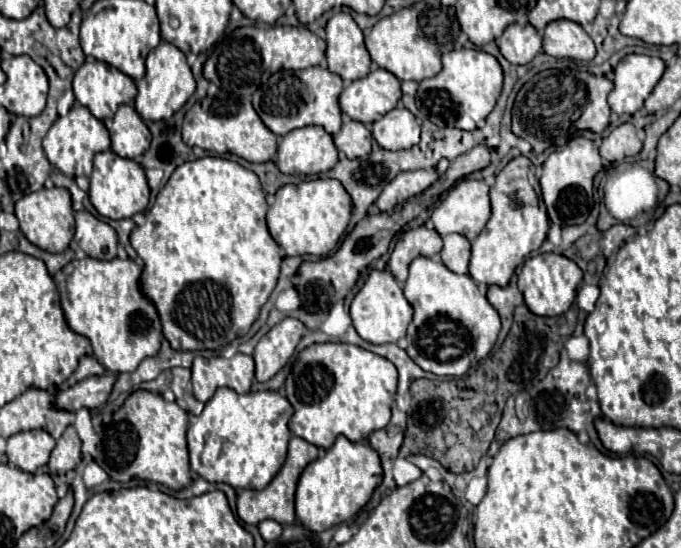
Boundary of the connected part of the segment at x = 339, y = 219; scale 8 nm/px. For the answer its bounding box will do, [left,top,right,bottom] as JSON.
[267,178,351,256]

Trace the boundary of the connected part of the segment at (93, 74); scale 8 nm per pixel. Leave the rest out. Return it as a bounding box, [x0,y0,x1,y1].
[73,58,137,120]

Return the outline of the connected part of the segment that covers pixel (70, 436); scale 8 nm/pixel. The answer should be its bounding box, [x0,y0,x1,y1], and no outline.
[47,426,81,474]

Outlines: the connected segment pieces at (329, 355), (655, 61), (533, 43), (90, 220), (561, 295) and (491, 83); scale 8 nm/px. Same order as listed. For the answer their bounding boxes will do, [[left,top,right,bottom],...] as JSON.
[[285,342,397,448],[609,54,665,114],[495,24,541,64],[75,212,117,260],[517,252,583,316],[419,48,503,130]]

